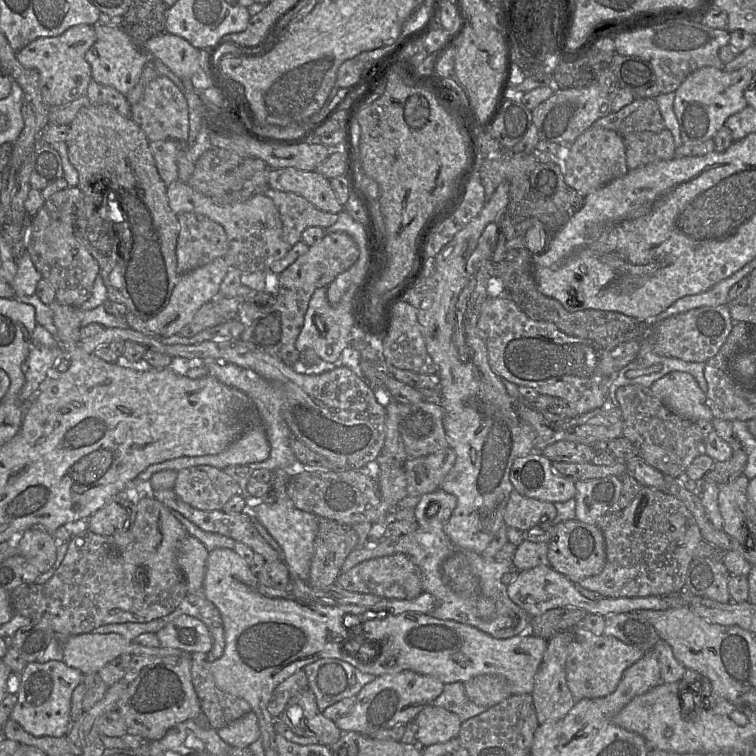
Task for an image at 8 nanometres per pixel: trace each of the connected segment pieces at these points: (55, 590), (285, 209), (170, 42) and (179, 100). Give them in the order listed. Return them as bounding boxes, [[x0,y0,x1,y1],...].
[[9,497,189,637],[264,188,338,246],[143,33,200,79],[131,75,189,143]]

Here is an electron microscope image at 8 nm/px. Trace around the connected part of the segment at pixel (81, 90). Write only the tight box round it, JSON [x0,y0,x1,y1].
[16,25,96,106]

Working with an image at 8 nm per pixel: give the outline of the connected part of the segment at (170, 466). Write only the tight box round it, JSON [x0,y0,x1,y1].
[127,423,270,488]

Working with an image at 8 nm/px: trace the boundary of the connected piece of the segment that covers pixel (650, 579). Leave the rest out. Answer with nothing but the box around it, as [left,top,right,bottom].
[580,486,703,598]

